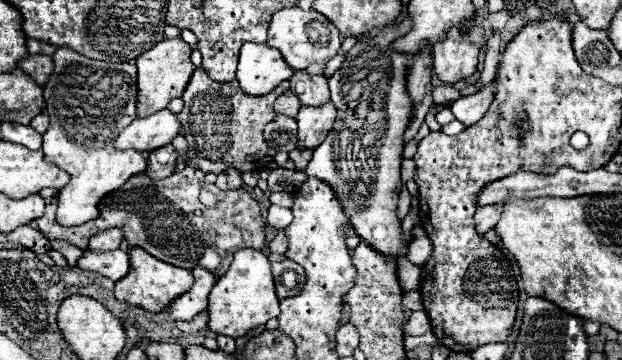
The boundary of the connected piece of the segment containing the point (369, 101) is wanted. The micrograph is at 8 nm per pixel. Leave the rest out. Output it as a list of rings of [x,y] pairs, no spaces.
[[[406,17],[398,27],[384,29],[382,33],[374,37],[358,41],[346,53],[342,67],[328,79],[332,101],[338,109],[338,117],[334,121],[332,131],[328,133],[324,143],[314,149],[314,155],[304,169],[308,177],[318,177],[332,185],[332,189],[336,191],[340,203],[344,205],[344,211],[348,213],[350,223],[360,235],[360,239],[370,243],[380,253],[394,257],[394,259],[406,253],[406,243],[402,241],[400,221],[396,217],[396,203],[398,203],[398,191],[402,187],[402,181],[400,181],[402,133],[412,117],[412,99],[406,91],[406,77],[404,77],[406,67],[408,67],[408,57],[402,53],[396,53],[392,49],[392,41],[404,35],[408,29],[410,29],[410,21]]]

